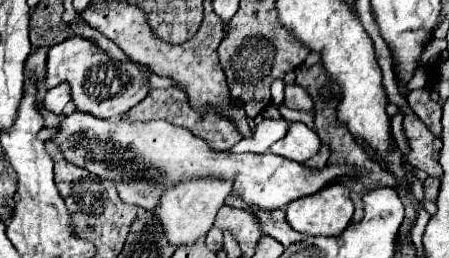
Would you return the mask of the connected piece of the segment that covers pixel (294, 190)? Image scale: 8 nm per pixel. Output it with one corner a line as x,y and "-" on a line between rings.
75,110
63,116
55,136
51,138
55,146
61,148
67,162
89,170
99,178
109,178
111,182
121,180
149,180
163,188
173,188
185,180
197,178
217,178
231,180
231,194
239,196
249,208
277,210
287,206
287,202
309,196
321,190
325,184
333,182
339,174
347,174
347,168
331,166
325,170
309,170
303,164
287,160
283,156
265,154
233,154
213,150
199,136
189,134
187,128
169,124
165,120
149,122
129,122
123,116
117,118
97,118

